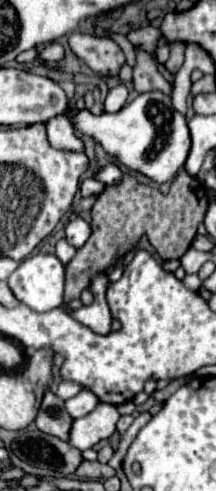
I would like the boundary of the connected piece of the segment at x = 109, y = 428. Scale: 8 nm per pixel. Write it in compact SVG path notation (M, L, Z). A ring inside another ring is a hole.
M98 404L98 408L94 408L94 412L72 422L68 444L78 450L92 448L100 440L106 440L116 432L118 418L120 418L120 414L118 414L116 406Z

